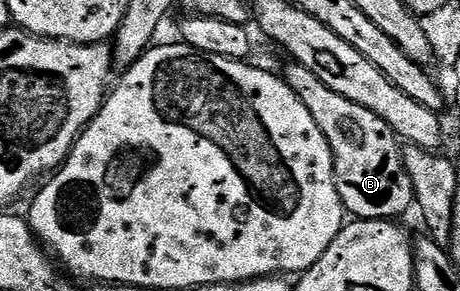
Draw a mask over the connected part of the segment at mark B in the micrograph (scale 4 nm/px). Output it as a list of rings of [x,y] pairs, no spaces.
[[[293,61],[287,62],[284,78],[287,85],[300,97],[312,113],[320,133],[328,141],[334,154],[334,177],[338,180],[338,195],[343,208],[351,211],[354,219],[397,220],[416,203],[412,177],[406,168],[406,156],[398,135],[372,109],[340,97],[312,69]]]

